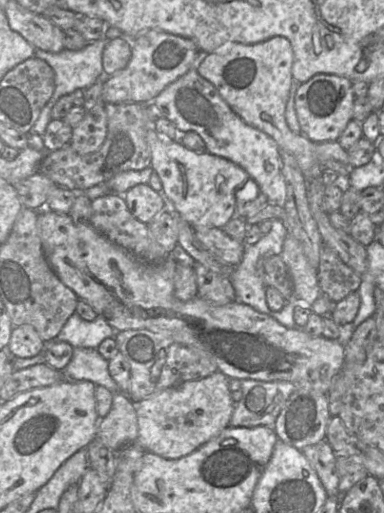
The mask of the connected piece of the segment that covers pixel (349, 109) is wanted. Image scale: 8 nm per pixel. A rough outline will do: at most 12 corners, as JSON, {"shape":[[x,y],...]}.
{"shape":[[316,74],[295,94],[301,133],[336,141],[353,118],[353,81]]}

